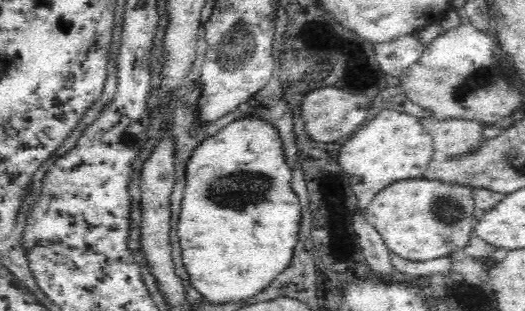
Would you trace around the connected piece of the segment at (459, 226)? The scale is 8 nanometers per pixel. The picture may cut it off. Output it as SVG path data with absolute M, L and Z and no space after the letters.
M414 178L387 185L367 207L367 219L383 235L389 252L411 261L461 254L473 237L474 195L471 186Z

